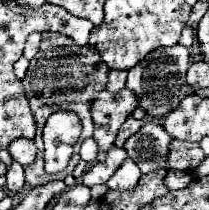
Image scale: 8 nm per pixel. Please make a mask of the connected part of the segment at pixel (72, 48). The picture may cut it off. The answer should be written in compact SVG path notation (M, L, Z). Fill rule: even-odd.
M54 32L42 34L40 50L30 60L30 68L28 68L28 72L22 80L24 90L28 94L28 100L30 100L30 106L32 106L36 126L38 126L38 132L36 132L36 138L34 138L36 146L38 146L38 158L30 166L26 166L26 182L30 186L40 186L40 184L46 184L50 180L64 180L76 168L76 164L80 160L79 147L82 141L90 138L92 132L94 132L94 124L92 124L92 118L90 118L90 96L94 96L98 90L106 88L108 72L110 72L110 68L106 66L106 62L102 62L98 50L94 50L92 46L78 46L76 42L72 42L72 38L68 38L64 34L54 34ZM56 110L76 112L84 130L82 130L78 143L74 146L75 153L66 170L62 170L58 174L46 174L44 160L42 160L42 152L44 152L42 150L42 128L44 128L48 116L54 114Z

